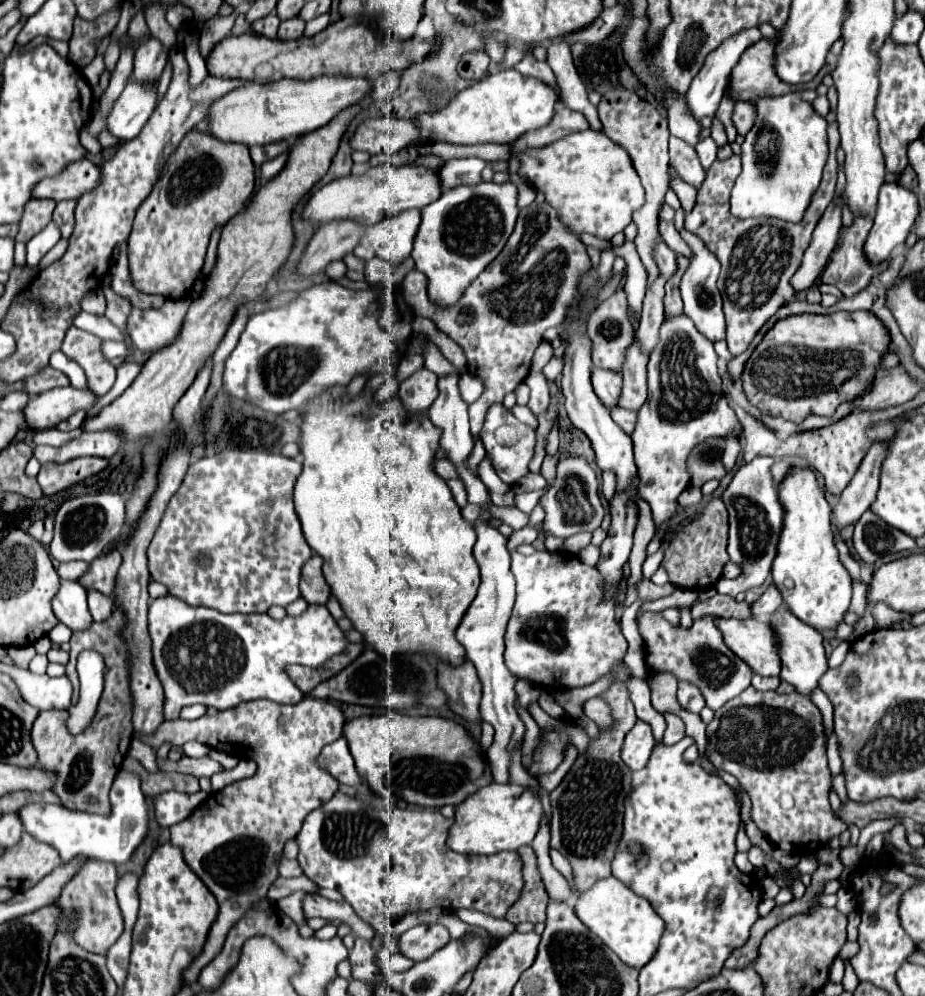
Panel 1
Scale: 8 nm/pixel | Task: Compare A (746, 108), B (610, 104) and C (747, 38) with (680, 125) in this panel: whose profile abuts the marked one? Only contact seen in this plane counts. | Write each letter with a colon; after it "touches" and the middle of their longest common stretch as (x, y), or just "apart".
A: apart
B: touches (668, 126)
C: touches (688, 110)

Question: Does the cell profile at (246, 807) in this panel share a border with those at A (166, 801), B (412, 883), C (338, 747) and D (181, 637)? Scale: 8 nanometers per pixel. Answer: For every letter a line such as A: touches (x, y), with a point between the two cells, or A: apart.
A: touches (191, 811)
B: touches (312, 811)
C: touches (323, 767)
D: touches (263, 698)

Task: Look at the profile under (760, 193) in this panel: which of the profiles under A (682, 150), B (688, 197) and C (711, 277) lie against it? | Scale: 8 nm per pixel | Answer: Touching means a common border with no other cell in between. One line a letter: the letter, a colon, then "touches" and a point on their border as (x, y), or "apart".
A: apart
B: apart
C: apart

